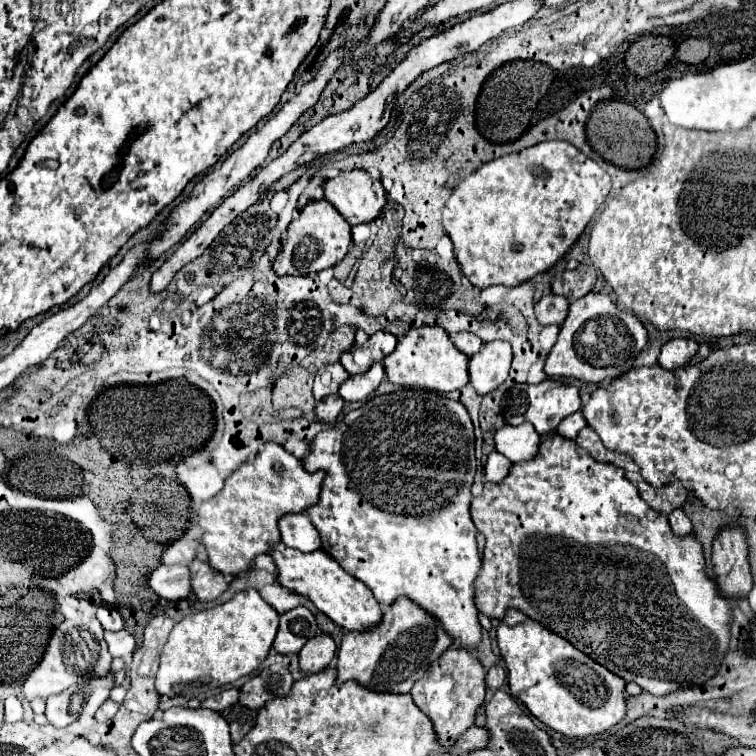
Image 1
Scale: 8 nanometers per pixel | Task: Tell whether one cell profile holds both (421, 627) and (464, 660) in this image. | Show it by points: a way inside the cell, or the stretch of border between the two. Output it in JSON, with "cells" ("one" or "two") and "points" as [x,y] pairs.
{"cells":"two","points":[[410,694],[414,683],[424,676],[428,667],[436,659],[439,659],[446,649],[451,647]]}

